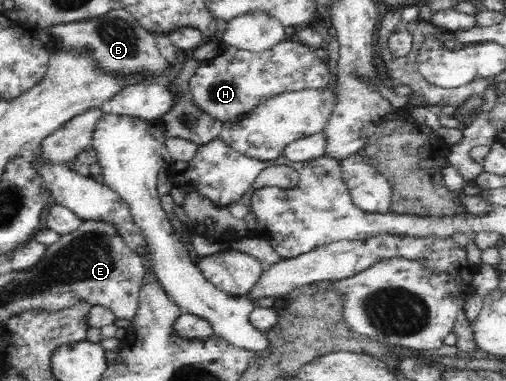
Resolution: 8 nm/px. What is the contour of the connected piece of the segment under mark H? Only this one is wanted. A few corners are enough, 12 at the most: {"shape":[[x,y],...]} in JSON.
{"shape":[[290,38],[222,46],[189,79],[213,120],[276,94],[331,86],[326,61]]}

